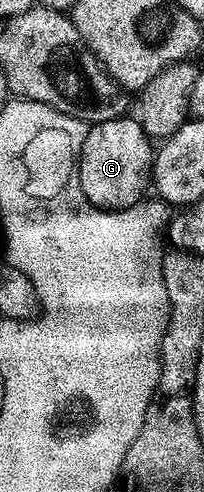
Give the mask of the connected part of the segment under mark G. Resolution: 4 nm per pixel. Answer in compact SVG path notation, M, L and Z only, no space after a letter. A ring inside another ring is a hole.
M126 117L93 123L87 129L82 151L78 154L80 188L86 199L99 210L123 210L137 206L147 197L152 182L155 147L137 117Z

